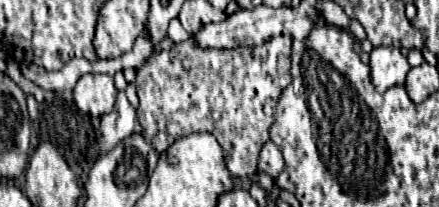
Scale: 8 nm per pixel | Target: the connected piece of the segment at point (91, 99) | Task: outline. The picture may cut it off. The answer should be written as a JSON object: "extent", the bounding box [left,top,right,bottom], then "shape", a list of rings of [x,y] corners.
{"extent":[74,75,116,117],"shape":[[[82,75],[74,87],[74,103],[90,117],[102,117],[114,109],[116,87],[110,75]]]}

